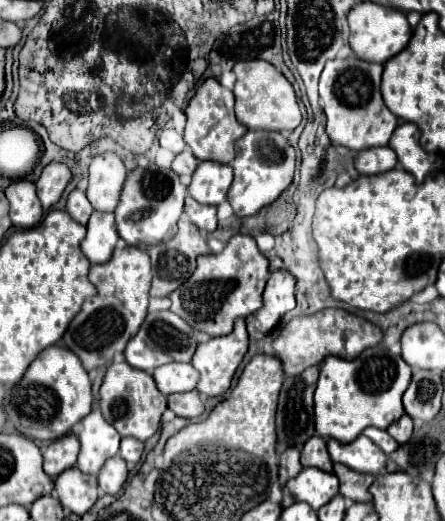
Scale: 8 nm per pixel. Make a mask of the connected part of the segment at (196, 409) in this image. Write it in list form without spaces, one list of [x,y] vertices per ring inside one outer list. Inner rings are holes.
[[[186,391],[186,393],[174,393],[168,397],[168,407],[178,417],[200,417],[204,411],[204,399],[198,391]]]

